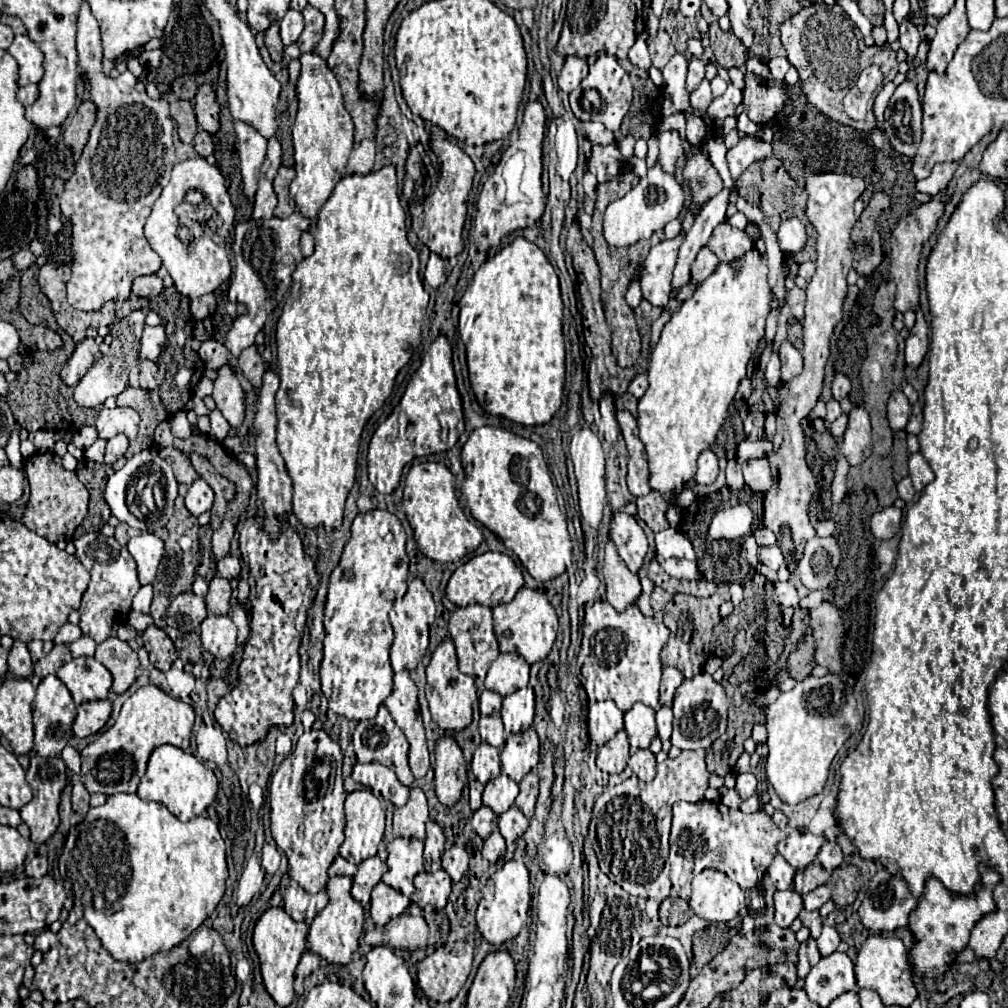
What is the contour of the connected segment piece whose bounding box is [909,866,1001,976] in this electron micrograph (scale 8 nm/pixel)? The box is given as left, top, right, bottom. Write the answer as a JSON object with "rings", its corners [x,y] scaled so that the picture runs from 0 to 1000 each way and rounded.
{"rings":[[[973,859],[971,865],[973,865],[973,877],[961,889],[943,887],[930,871],[920,873],[920,879],[918,879],[918,885],[916,885],[912,897],[910,897],[910,903],[902,911],[902,921],[910,933],[908,940],[902,946],[902,954],[904,954],[904,960],[912,968],[934,968],[934,966],[938,966],[938,962],[945,954],[943,944],[955,942],[961,935],[961,925],[963,925],[965,917],[973,909],[977,909],[979,905],[987,903],[987,895],[985,895],[983,885],[985,885],[985,879],[993,873],[993,869],[979,859]]]}

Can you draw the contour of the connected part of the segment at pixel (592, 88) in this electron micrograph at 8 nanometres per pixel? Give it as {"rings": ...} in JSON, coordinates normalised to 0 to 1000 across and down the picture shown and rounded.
{"rings":[[[596,54],[588,63],[584,63],[584,73],[578,77],[574,87],[564,93],[568,113],[574,119],[596,121],[610,133],[614,133],[616,119],[624,111],[626,97],[628,97],[628,85],[626,85],[624,73],[612,63],[608,56],[602,56],[602,54]]]}

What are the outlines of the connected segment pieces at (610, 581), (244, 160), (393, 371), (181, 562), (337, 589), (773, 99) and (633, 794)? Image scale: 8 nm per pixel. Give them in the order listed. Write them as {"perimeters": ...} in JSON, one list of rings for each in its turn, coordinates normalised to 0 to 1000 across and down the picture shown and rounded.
{"perimeters":[[[[608,538],[600,542],[600,556],[598,556],[598,571],[602,579],[602,597],[612,605],[618,607],[622,601],[630,599],[636,589],[636,579],[632,569],[626,569],[622,560],[612,550]]],[[[233,121],[233,133],[235,133],[235,151],[239,159],[237,167],[241,175],[241,190],[247,196],[247,200],[251,200],[255,190],[257,167],[263,157],[265,139],[257,131],[251,131],[251,127],[239,121]]],[[[380,165],[378,169],[366,173],[348,173],[340,175],[332,185],[328,196],[316,208],[313,228],[309,230],[313,236],[313,250],[303,256],[291,270],[291,282],[282,296],[279,315],[275,319],[275,367],[279,383],[275,388],[275,442],[283,456],[285,468],[291,476],[291,508],[293,512],[307,524],[320,520],[324,526],[336,524],[340,516],[342,494],[352,480],[354,468],[354,444],[362,419],[366,413],[376,407],[382,395],[388,391],[394,369],[406,359],[412,343],[418,341],[418,321],[422,313],[422,306],[426,300],[426,292],[420,288],[420,280],[416,276],[416,252],[404,238],[402,226],[402,208],[398,206],[394,194],[394,171],[392,165]]],[[[176,492],[174,496],[174,510],[168,516],[168,520],[164,524],[160,524],[156,530],[164,536],[164,552],[160,556],[160,563],[156,565],[156,573],[152,577],[154,589],[152,589],[152,597],[150,597],[150,611],[152,611],[152,619],[156,623],[166,623],[162,611],[166,601],[170,599],[170,595],[180,589],[180,587],[188,587],[189,579],[193,577],[193,563],[199,556],[197,550],[197,532],[195,532],[195,514],[184,504],[182,492]]],[[[384,506],[356,508],[348,518],[348,532],[340,544],[338,556],[326,571],[326,589],[322,597],[322,633],[320,633],[320,655],[318,655],[318,683],[326,696],[326,702],[344,714],[366,714],[374,710],[376,700],[388,688],[391,667],[386,657],[386,645],[390,639],[390,623],[386,617],[386,605],[393,591],[404,586],[406,554],[402,548],[402,526],[392,510]]],[[[741,52],[739,67],[741,67],[737,87],[739,113],[743,115],[743,119],[759,123],[783,101],[781,87],[775,79],[769,79],[763,65],[745,52]]],[[[678,744],[672,752],[652,758],[648,776],[636,776],[630,770],[602,782],[590,796],[588,812],[592,815],[592,835],[600,847],[600,865],[626,889],[660,893],[666,883],[664,873],[664,821],[666,800],[672,794],[693,796],[701,782],[703,766],[699,762],[699,744]]]]}

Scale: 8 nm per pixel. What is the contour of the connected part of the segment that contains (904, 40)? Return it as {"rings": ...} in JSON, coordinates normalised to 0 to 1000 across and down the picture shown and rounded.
{"rings":[[[898,16],[898,18],[896,18],[896,22],[892,24],[892,30],[894,30],[894,36],[892,36],[894,48],[900,52],[900,62],[904,62],[906,54],[910,52],[912,42],[914,42],[912,30],[910,30],[910,26],[904,22],[904,16]]]}

